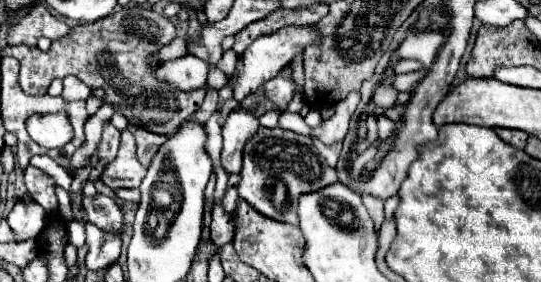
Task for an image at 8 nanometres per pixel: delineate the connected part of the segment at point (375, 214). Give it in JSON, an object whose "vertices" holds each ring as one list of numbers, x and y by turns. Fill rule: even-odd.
{"vertices":[[363,196,363,204,365,204,365,208,369,210,369,216,375,222,375,230,379,230,381,224,383,224,383,202,375,200,373,196]]}

